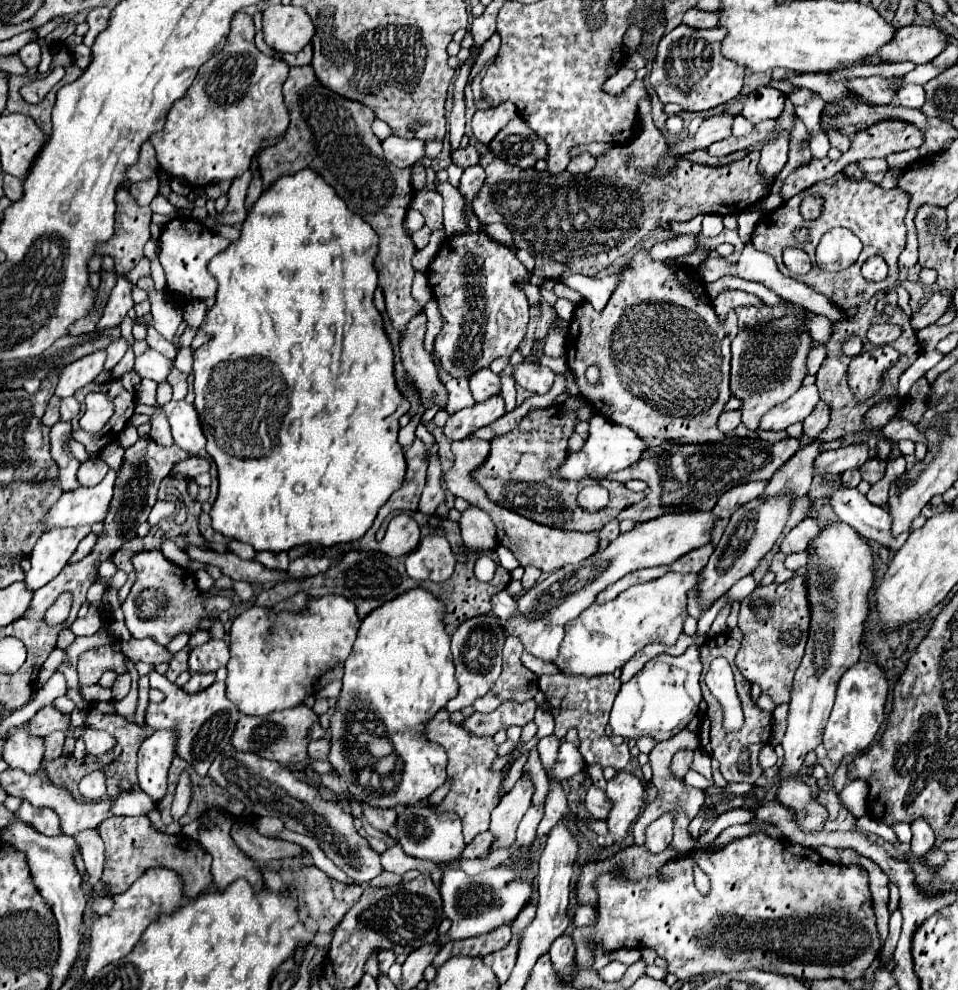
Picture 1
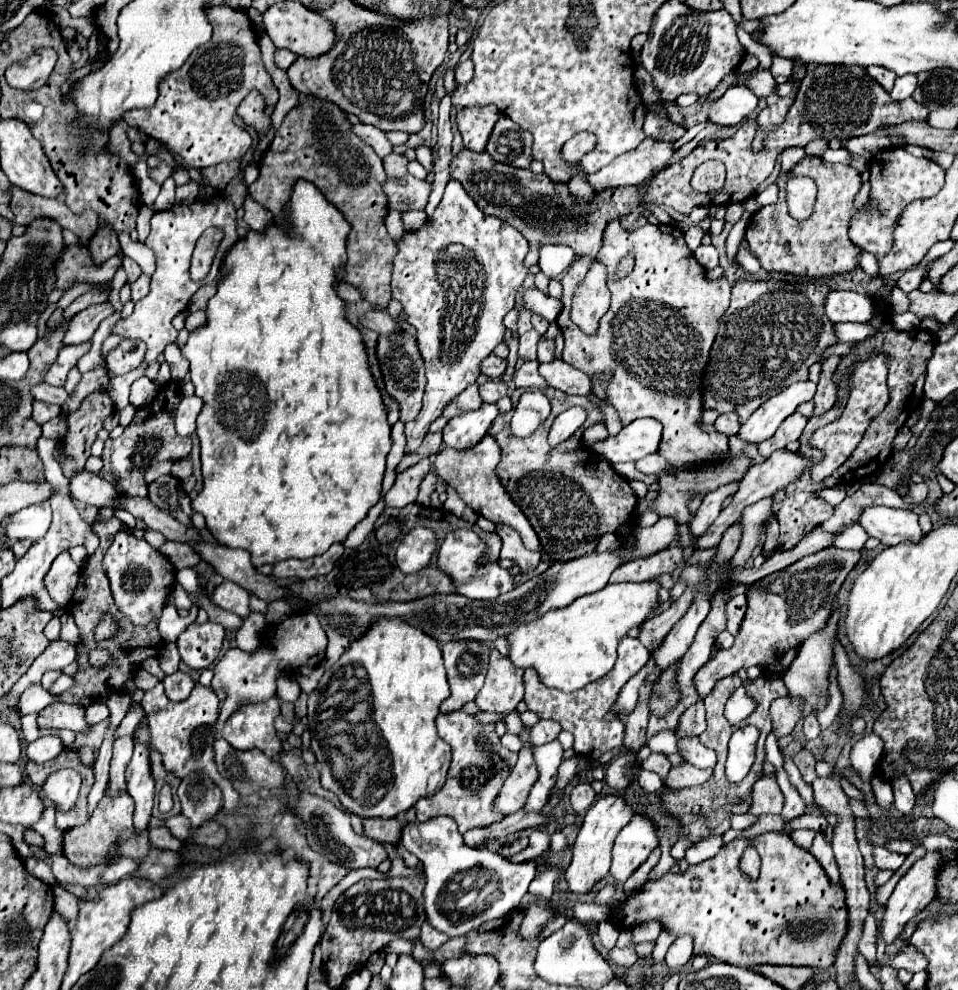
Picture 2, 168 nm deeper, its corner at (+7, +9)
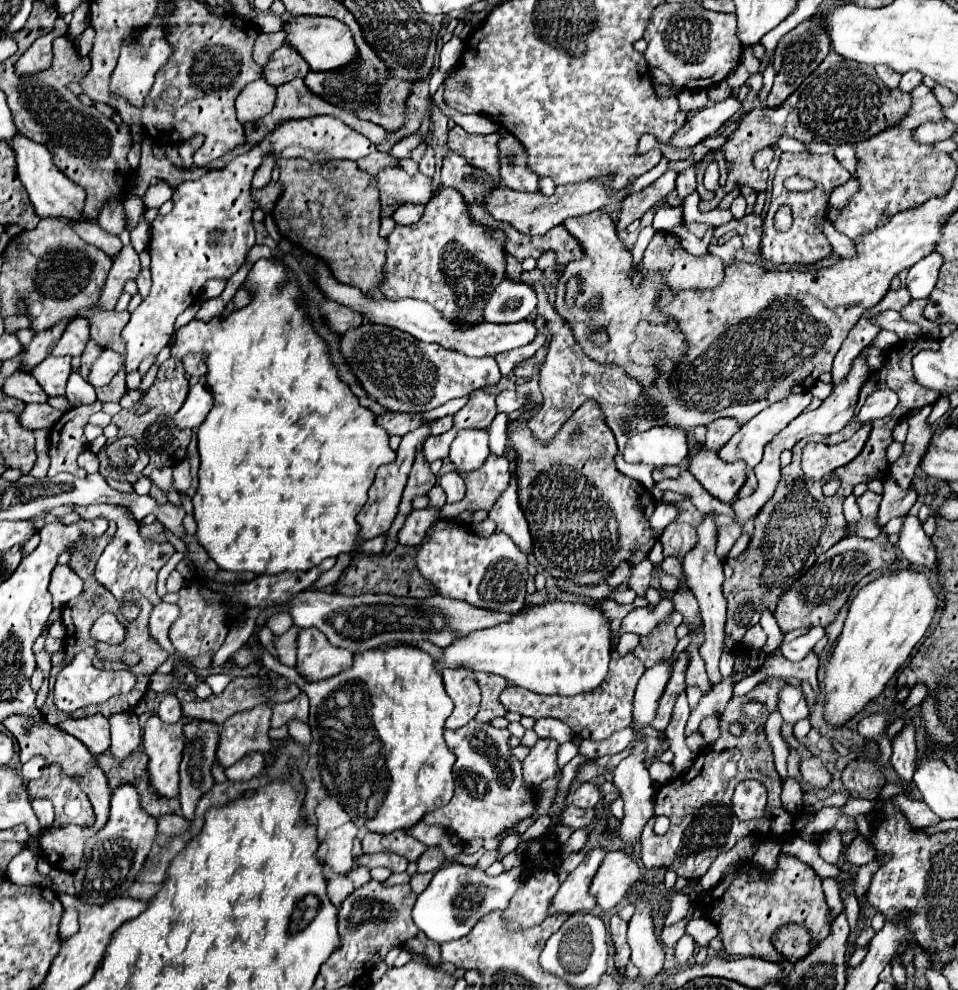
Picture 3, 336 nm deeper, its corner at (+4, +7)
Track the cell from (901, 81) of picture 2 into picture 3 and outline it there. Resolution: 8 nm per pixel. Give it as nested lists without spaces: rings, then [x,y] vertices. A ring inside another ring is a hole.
[[[908,70],[908,72],[902,76],[902,80],[900,80],[900,90],[910,92],[912,86],[918,86],[920,82],[922,82],[922,74],[920,74],[918,70]]]

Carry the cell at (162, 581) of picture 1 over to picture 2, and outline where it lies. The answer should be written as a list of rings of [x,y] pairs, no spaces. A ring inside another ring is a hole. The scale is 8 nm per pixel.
[[[117,532],[115,542],[103,558],[103,568],[111,580],[111,592],[117,608],[135,626],[147,626],[149,622],[161,618],[163,604],[175,584],[175,568],[159,550],[151,548],[145,538],[137,538],[129,532]]]

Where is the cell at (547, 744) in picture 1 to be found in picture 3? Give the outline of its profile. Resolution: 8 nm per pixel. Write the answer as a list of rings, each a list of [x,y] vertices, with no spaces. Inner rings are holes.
[[[556,718],[536,720],[532,730],[538,734],[538,738],[554,738],[560,744],[568,742],[568,738],[572,738],[572,730],[568,730],[568,726],[564,722],[560,722],[560,720],[556,720]]]

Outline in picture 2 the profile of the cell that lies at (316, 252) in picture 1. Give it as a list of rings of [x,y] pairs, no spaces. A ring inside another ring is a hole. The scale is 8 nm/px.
[[[297,180],[293,184],[291,198],[283,206],[287,212],[287,226],[277,224],[275,220],[267,224],[263,232],[249,230],[245,238],[239,238],[227,252],[221,262],[221,278],[217,284],[217,294],[207,304],[207,322],[189,334],[187,344],[181,348],[183,356],[189,360],[189,374],[195,386],[195,394],[205,400],[205,406],[197,418],[197,434],[201,440],[201,462],[203,462],[203,490],[191,502],[193,510],[205,516],[209,532],[229,548],[243,548],[251,554],[255,568],[285,558],[309,558],[321,552],[335,542],[343,542],[347,534],[367,516],[369,508],[375,506],[381,498],[381,482],[385,474],[385,458],[391,450],[391,426],[387,422],[387,410],[381,398],[381,392],[371,374],[367,350],[361,332],[347,320],[347,306],[337,294],[335,282],[337,270],[347,264],[347,236],[351,224],[341,212],[307,180]]]

